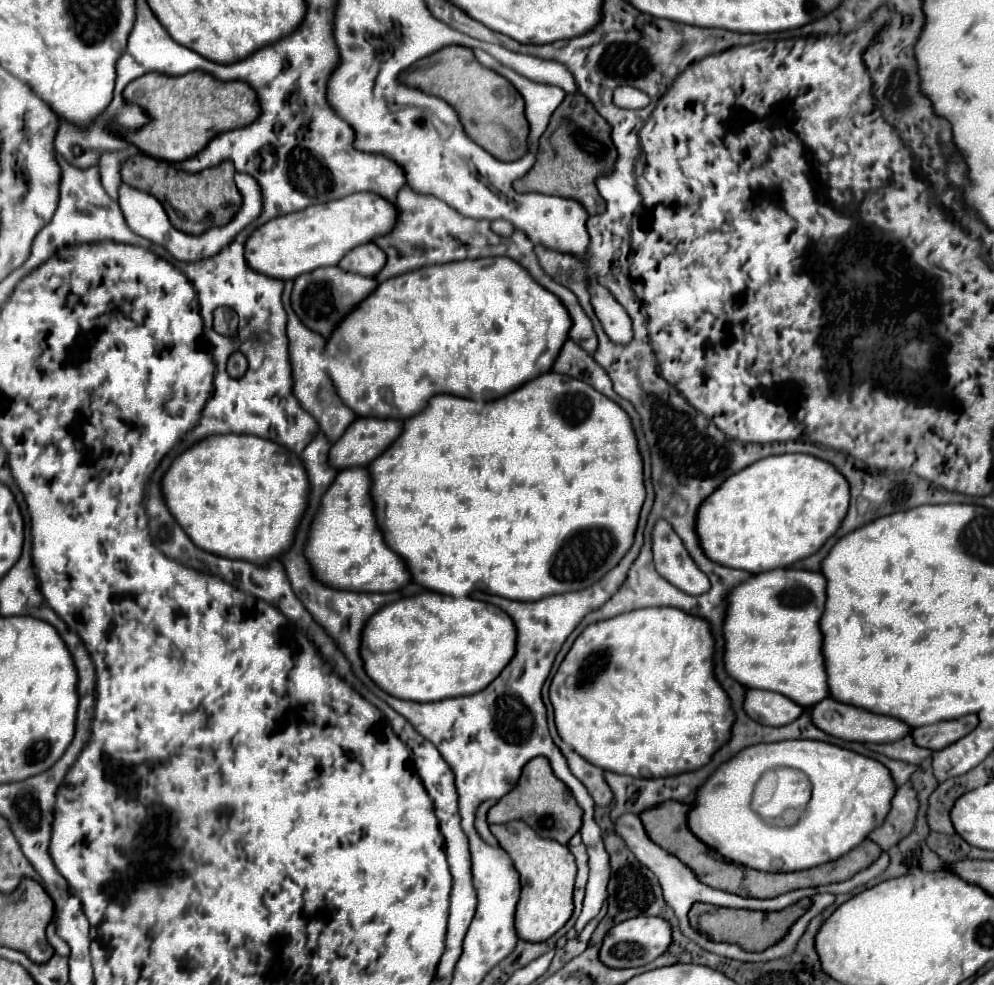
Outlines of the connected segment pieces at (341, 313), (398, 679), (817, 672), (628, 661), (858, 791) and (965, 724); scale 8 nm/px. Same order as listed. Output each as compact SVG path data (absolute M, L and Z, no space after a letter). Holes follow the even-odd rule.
M326 266L326 268L316 268L308 274L302 274L294 280L294 290L292 290L292 310L298 314L304 326L310 330L330 336L330 332L336 328L336 324L354 308L358 306L374 288L378 282L374 278L366 278L360 274L344 272L338 266Z
M422 592L386 604L368 620L360 640L366 674L384 692L414 702L468 696L486 688L510 662L516 628L500 608L474 598Z
M776 568L772 572L754 574L752 580L744 580L728 596L728 612L724 618L724 668L726 672L746 688L760 688L778 692L792 702L808 708L828 696L824 656L822 656L822 632L820 616L826 602L826 580L820 572L806 572L794 568Z
M640 608L632 610L628 614L620 614L616 618L608 618L596 624L590 624L574 642L570 652L566 654L564 662L560 664L556 676L552 678L550 686L550 702L554 706L554 722L556 730L560 732L562 740L568 740L584 760L590 764L600 766L602 770L610 770L616 774L628 774L628 776L644 776L644 778L656 778L656 776L672 776L678 772L690 772L710 762L712 754L726 744L730 728L732 728L732 708L726 692L720 688L720 684L714 680L712 672L712 652L714 652L714 638L710 634L710 628L704 620L690 616L678 608Z
M784 740L772 744L754 744L752 748L744 748L740 756L734 756L732 760L724 762L700 786L700 792L696 792L692 812L688 812L688 828L690 832L694 832L698 840L704 840L704 844L708 844L712 850L716 850L720 856L724 856L734 864L742 864L762 872L796 872L836 860L838 856L844 856L854 846L858 846L878 824L882 824L882 820L890 810L890 800L894 792L896 786L888 768L852 750L844 750L840 746L818 740ZM782 766L796 768L810 778L812 800L806 808L806 814L794 826L768 826L750 808L752 788L768 768L782 768Z
M962 716L956 720L944 720L944 722L936 722L924 728L914 728L910 734L914 738L914 744L920 748L928 748L928 750L940 750L946 748L948 744L960 740L962 736L966 736L968 732L972 732L978 724L978 716Z

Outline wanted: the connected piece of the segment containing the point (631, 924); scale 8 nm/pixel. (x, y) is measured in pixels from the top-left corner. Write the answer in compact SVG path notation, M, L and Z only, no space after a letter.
M638 916L624 920L608 930L600 948L600 962L608 968L634 968L652 962L654 958L662 956L666 946L672 942L670 924L664 918L654 916Z

